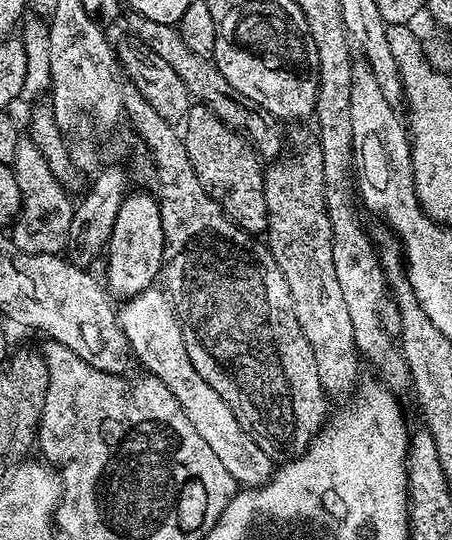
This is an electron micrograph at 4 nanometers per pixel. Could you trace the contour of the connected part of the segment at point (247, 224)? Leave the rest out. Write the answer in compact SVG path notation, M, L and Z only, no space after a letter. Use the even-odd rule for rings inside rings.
M202 105L191 108L186 120L187 136L181 142L189 153L189 161L209 197L221 205L221 209L242 231L263 233L267 230L267 206L265 205L264 164L250 143L238 131L222 123L212 111Z

